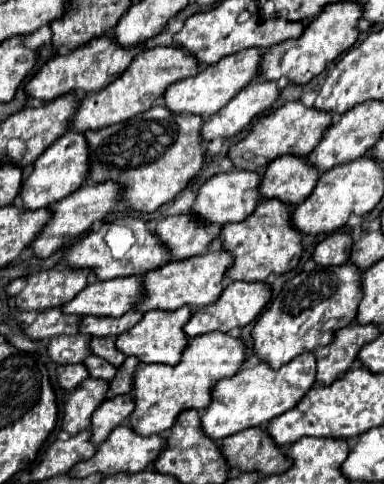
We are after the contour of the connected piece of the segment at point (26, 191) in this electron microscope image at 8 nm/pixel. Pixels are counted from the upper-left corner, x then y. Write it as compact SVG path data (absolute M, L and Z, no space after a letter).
M67 131L65 135L61 135L55 143L51 143L33 163L33 171L29 177L23 179L19 197L21 197L21 205L23 209L35 211L35 209L47 209L53 203L65 199L69 193L77 191L83 181L87 179L87 141L81 133L73 133Z

